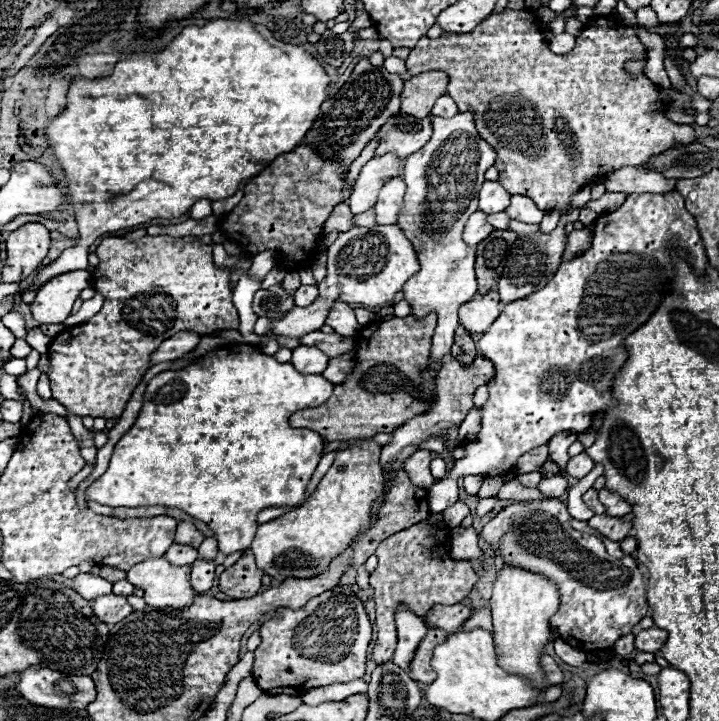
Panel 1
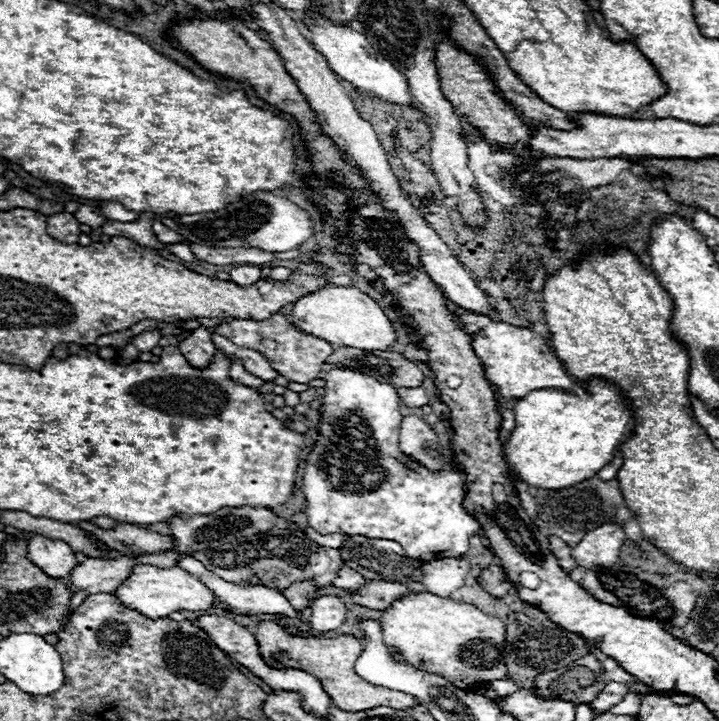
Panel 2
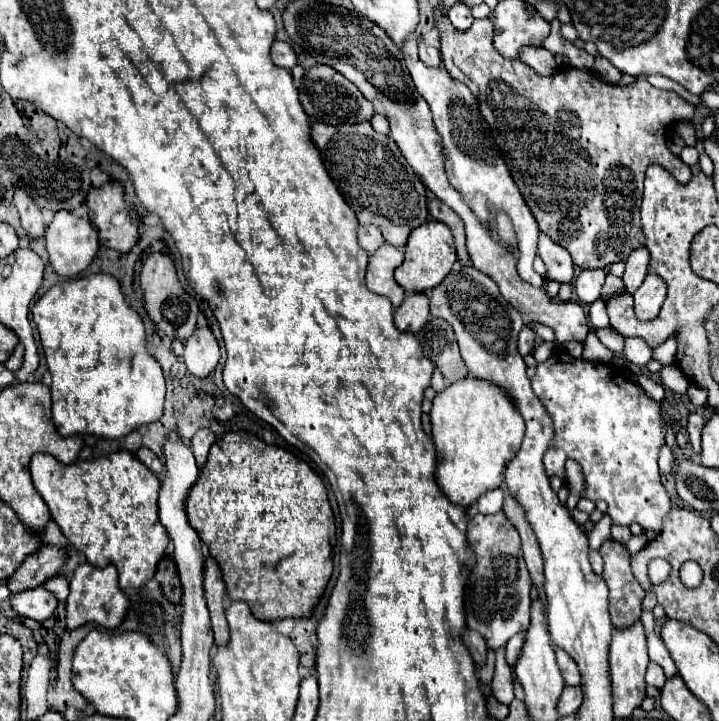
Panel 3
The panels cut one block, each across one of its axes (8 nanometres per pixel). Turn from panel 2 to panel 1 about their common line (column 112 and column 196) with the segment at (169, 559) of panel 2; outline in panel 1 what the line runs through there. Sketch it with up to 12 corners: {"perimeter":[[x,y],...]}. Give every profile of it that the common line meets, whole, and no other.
{"perimeter":[[214,562],[192,564],[192,588],[202,594],[214,582]]}

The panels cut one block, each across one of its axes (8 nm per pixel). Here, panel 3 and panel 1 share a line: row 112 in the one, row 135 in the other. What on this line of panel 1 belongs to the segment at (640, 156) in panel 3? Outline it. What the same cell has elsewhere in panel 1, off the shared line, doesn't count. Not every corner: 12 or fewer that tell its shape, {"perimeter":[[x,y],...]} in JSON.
{"perimeter":[[532,12],[420,38],[510,194],[574,192],[696,140],[592,18],[548,48]]}

